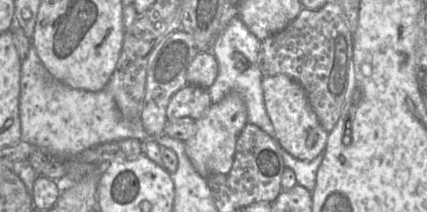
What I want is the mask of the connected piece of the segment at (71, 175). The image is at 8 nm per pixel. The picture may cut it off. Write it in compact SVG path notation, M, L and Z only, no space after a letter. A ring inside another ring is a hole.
M32 44L21 64L20 121L21 140L67 161L66 176L73 182L79 182L102 169L98 165L71 160L86 149L124 139L137 139L141 142L154 139L144 130L140 117L137 120L127 120L122 115L109 90L91 92L74 89L54 77Z

